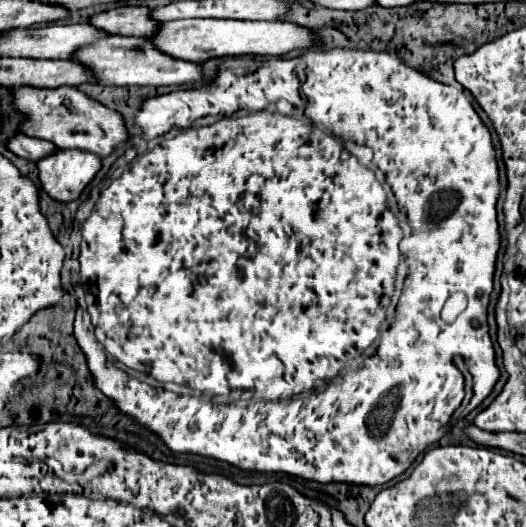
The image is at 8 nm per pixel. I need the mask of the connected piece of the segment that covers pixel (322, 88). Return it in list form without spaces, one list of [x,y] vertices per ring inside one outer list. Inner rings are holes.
[[[333,49],[333,51],[309,51],[309,53],[305,53],[305,55],[303,55],[303,56],[302,56],[302,57],[298,57],[298,58],[293,58],[293,59],[284,59],[284,58],[282,58],[282,57],[279,57],[279,58],[274,58],[274,59],[272,59],[272,60],[269,60],[269,61],[265,61],[265,63],[263,63],[263,61],[261,61],[261,62],[259,62],[259,61],[257,61],[257,60],[254,60],[254,59],[231,59],[231,61],[225,61],[225,63],[223,63],[223,65],[221,65],[221,69],[219,69],[219,75],[217,75],[217,79],[215,79],[215,83],[213,83],[213,85],[211,85],[211,87],[199,87],[199,89],[181,89],[181,91],[173,91],[173,93],[167,93],[167,95],[157,95],[157,97],[151,97],[151,99],[147,99],[147,101],[145,101],[145,103],[143,103],[143,107],[141,107],[141,111],[139,111],[139,115],[137,115],[137,119],[135,119],[135,123],[137,123],[137,125],[139,125],[139,127],[141,127],[141,129],[143,129],[143,133],[145,133],[145,139],[155,139],[155,137],[161,137],[161,135],[165,135],[165,133],[169,133],[169,131],[171,131],[171,129],[183,129],[183,131],[181,131],[181,133],[179,133],[179,135],[177,135],[177,137],[175,137],[175,139],[171,139],[171,141],[161,141],[161,143],[159,143],[159,145],[157,145],[157,147],[155,147],[155,149],[151,149],[151,151],[147,151],[147,153],[145,153],[145,155],[141,155],[141,157],[139,157],[139,159],[137,159],[137,161],[135,161],[135,165],[133,165],[133,167],[131,167],[131,169],[129,169],[129,171],[127,171],[127,173],[123,173],[123,177],[121,177],[121,179],[115,179],[115,181],[113,181],[113,183],[111,183],[111,185],[109,185],[109,187],[107,187],[107,189],[103,189],[103,188],[105,188],[105,187],[106,187],[106,186],[108,186],[108,185],[106,185],[106,184],[102,184],[102,185],[100,185],[100,187],[99,187],[99,192],[97,192],[97,193],[96,193],[96,194],[94,194],[94,195],[91,195],[91,196],[90,196],[90,197],[89,197],[89,198],[88,198],[88,199],[87,199],[87,200],[86,200],[86,201],[84,201],[84,202],[82,202],[82,203],[81,203],[81,205],[80,205],[80,206],[79,206],[79,208],[78,208],[78,210],[77,210],[77,212],[76,212],[76,215],[75,215],[75,220],[74,220],[74,223],[75,223],[75,224],[80,224],[80,225],[81,225],[81,224],[82,224],[82,223],[83,223],[83,222],[84,222],[84,221],[85,221],[85,220],[86,220],[86,219],[87,219],[87,218],[88,218],[88,217],[89,217],[89,219],[87,219],[87,221],[85,221],[85,223],[83,223],[83,243],[81,243],[81,257],[79,257],[79,261],[81,261],[81,281],[83,281],[83,284],[81,284],[81,283],[78,283],[78,281],[79,281],[79,278],[78,278],[78,273],[77,273],[77,272],[76,272],[76,271],[72,271],[72,272],[71,272],[71,284],[72,284],[72,285],[73,285],[73,287],[75,287],[75,286],[76,286],[76,287],[75,287],[75,289],[89,289],[89,293],[91,293],[91,295],[93,295],[93,301],[89,301],[89,303],[87,303],[87,304],[86,304],[86,302],[85,302],[85,297],[84,297],[84,296],[85,296],[85,290],[81,290],[81,291],[84,291],[84,293],[82,293],[82,294],[79,294],[79,293],[78,293],[78,292],[77,292],[77,295],[78,295],[78,300],[77,300],[77,302],[78,302],[78,306],[77,306],[77,317],[75,317],[75,339],[77,339],[77,343],[79,343],[79,347],[81,347],[81,349],[83,349],[83,351],[85,351],[85,355],[87,355],[87,361],[89,361],[89,371],[91,371],[91,373],[93,373],[93,379],[95,379],[95,381],[97,381],[97,387],[99,387],[99,389],[101,389],[101,391],[103,391],[103,393],[105,393],[105,395],[107,395],[107,397],[113,397],[113,401],[117,401],[117,407],[119,407],[119,409],[121,409],[121,411],[123,411],[123,413],[125,413],[125,415],[131,415],[131,417],[135,417],[135,419],[137,419],[137,421],[139,421],[139,423],[143,423],[143,425],[145,425],[145,427],[147,427],[147,429],[151,429],[151,431],[155,431],[155,433],[159,433],[159,437],[161,437],[161,439],[163,439],[163,441],[165,441],[165,443],[167,443],[167,445],[169,445],[169,449],[171,449],[171,451],[173,451],[173,453],[197,453],[197,455],[205,455],[205,457],[213,457],[213,459],[221,459],[221,461],[227,461],[227,463],[231,463],[231,465],[235,465],[235,467],[241,467],[241,469],[247,469],[247,471],[283,471],[283,473],[291,473],[291,475],[297,475],[297,477],[303,477],[303,479],[309,479],[309,481],[319,481],[319,483],[331,483],[331,481],[345,481],[345,483],[353,483],[353,485],[383,485],[383,483],[387,483],[387,481],[391,481],[391,479],[395,479],[395,477],[399,477],[399,475],[401,475],[401,473],[405,473],[405,471],[407,471],[407,469],[409,469],[409,465],[411,465],[411,463],[413,463],[413,461],[415,461],[415,459],[417,459],[417,455],[419,455],[419,453],[423,453],[423,449],[425,449],[425,447],[427,447],[427,445],[431,445],[431,443],[435,443],[435,441],[439,441],[439,439],[441,439],[441,437],[443,437],[443,433],[445,433],[445,429],[447,429],[447,425],[449,425],[449,423],[451,423],[451,421],[455,421],[455,419],[461,419],[461,417],[465,417],[465,415],[467,415],[467,413],[469,413],[469,411],[473,411],[473,409],[475,409],[475,407],[477,407],[477,405],[479,405],[479,403],[481,403],[481,401],[483,401],[483,399],[485,399],[485,397],[487,397],[487,395],[489,395],[489,393],[491,393],[491,389],[493,389],[493,385],[495,385],[495,381],[497,381],[497,379],[499,379],[499,369],[497,369],[497,365],[495,365],[495,351],[493,351],[493,345],[491,345],[491,339],[489,339],[489,327],[487,327],[487,305],[489,305],[489,295],[491,295],[491,291],[493,291],[493,273],[495,273],[495,259],[497,259],[497,249],[499,249],[499,225],[497,225],[497,209],[495,209],[495,203],[497,203],[497,195],[499,195],[499,175],[497,175],[497,161],[495,161],[495,151],[493,151],[493,143],[491,143],[491,135],[489,135],[489,131],[487,131],[487,127],[485,127],[485,125],[483,125],[483,123],[481,123],[481,119],[479,119],[479,115],[477,115],[477,113],[475,113],[475,109],[473,109],[473,105],[471,105],[471,103],[469,103],[469,99],[467,99],[467,97],[465,97],[465,95],[463,95],[463,91],[457,91],[457,89],[453,89],[453,87],[449,87],[449,85],[443,85],[443,83],[437,83],[437,81],[433,81],[433,79],[429,79],[429,77],[427,77],[427,75],[423,75],[423,73],[419,73],[419,71],[415,71],[415,69],[411,69],[411,67],[407,67],[407,65],[405,65],[405,63],[403,63],[403,61],[401,61],[401,59],[399,59],[399,57],[397,57],[397,55],[389,55],[389,53],[373,53],[373,51],[355,51],[355,49],[347,49],[347,51],[345,51],[345,49]],[[301,61],[303,61],[303,63],[305,63],[305,83],[303,83],[303,85],[301,85],[301,84],[300,84],[300,81],[299,81],[299,78],[298,78],[298,76],[297,76],[297,75],[296,75],[296,73],[295,73],[295,67],[296,67],[296,65],[297,65],[297,64],[299,64],[299,63],[300,63],[300,62],[301,62]],[[300,87],[301,87],[301,93],[303,93],[303,95],[305,95],[305,97],[307,97],[307,105],[305,105],[305,109],[307,109],[307,121],[297,121],[297,119],[291,119],[291,117],[285,117],[285,115],[279,115],[279,113],[269,113],[269,111],[263,111],[263,109],[267,109],[267,107],[271,107],[271,105],[275,105],[275,103],[277,103],[277,101],[279,101],[279,99],[286,99],[286,100],[287,100],[287,101],[289,101],[289,102],[290,102],[290,103],[291,103],[291,104],[293,104],[293,105],[294,105],[294,106],[300,106],[300,104],[301,104],[301,103],[302,103],[302,99],[301,99],[301,96],[300,96]],[[209,113],[229,113],[229,117],[223,117],[223,119],[219,119],[219,121],[217,121],[217,123],[213,123],[213,125],[195,125],[195,121],[199,121],[199,119],[203,119],[203,117],[209,117]],[[359,135],[365,135],[365,141],[367,141],[367,143],[369,143],[369,147],[371,147],[371,149],[373,149],[373,153],[375,153],[375,157],[373,157],[373,163],[377,163],[377,165],[379,165],[379,169],[383,169],[383,171],[385,171],[385,181],[387,181],[387,185],[389,185],[389,187],[391,187],[391,189],[393,189],[393,195],[395,195],[395,199],[397,199],[397,205],[399,205],[399,209],[401,209],[401,213],[403,213],[403,215],[405,215],[405,219],[407,219],[407,223],[409,223],[409,227],[411,227],[411,231],[413,231],[413,232],[412,232],[412,234],[411,234],[411,235],[410,235],[410,237],[409,237],[409,239],[408,239],[408,240],[405,240],[405,241],[406,241],[406,242],[404,242],[404,245],[405,245],[405,246],[404,246],[404,247],[406,247],[406,248],[403,248],[403,250],[402,250],[402,251],[403,251],[403,252],[402,252],[402,253],[403,253],[403,254],[404,254],[404,256],[405,256],[405,259],[406,259],[406,260],[407,260],[407,258],[411,258],[411,261],[409,261],[409,263],[407,263],[407,264],[406,264],[406,263],[405,263],[405,262],[404,262],[404,261],[401,261],[401,262],[400,262],[400,264],[399,264],[399,267],[398,267],[398,269],[397,269],[397,276],[396,276],[396,280],[395,280],[395,267],[397,267],[397,263],[399,263],[399,247],[397,247],[397,245],[399,245],[399,239],[401,239],[401,229],[399,229],[399,225],[397,225],[397,217],[395,217],[395,213],[393,213],[393,211],[391,211],[391,209],[389,209],[389,205],[387,205],[387,195],[385,195],[385,191],[383,191],[383,187],[381,187],[381,185],[379,185],[379,181],[377,181],[377,179],[375,179],[375,175],[373,175],[373,171],[369,171],[369,169],[367,169],[367,167],[363,167],[363,165],[361,165],[361,163],[359,163],[359,161],[357,161],[357,159],[355,159],[355,157],[353,157],[353,155],[349,155],[349,153],[347,153],[347,151],[345,151],[345,147],[343,147],[343,145],[341,145],[341,143],[339,143],[339,141],[337,141],[337,137],[349,137],[349,139],[351,139],[351,141],[353,141],[353,139],[357,139],[357,137],[359,137]],[[271,239],[277,239],[277,247],[273,247],[273,245],[271,245],[271,247],[269,247],[269,243],[265,243],[265,245],[261,245],[261,247],[259,247],[259,249],[257,249],[257,245],[259,245],[259,241],[271,241]],[[455,291],[463,291],[463,293],[465,293],[465,295],[467,295],[467,301],[469,301],[469,305],[467,305],[467,309],[465,309],[465,311],[463,311],[463,313],[461,313],[461,315],[459,315],[459,317],[457,317],[457,321],[455,321],[455,323],[453,323],[453,325],[447,325],[447,323],[443,323],[443,321],[441,321],[441,309],[443,309],[443,303],[445,303],[445,297],[449,297],[449,295],[451,295],[451,293],[455,293]],[[391,293],[393,293],[393,295],[392,295],[392,297],[391,297],[391,304],[390,304],[390,306],[389,306],[389,307],[388,307],[388,309],[387,309],[387,315],[386,315],[386,319],[385,319],[385,321],[384,321],[384,323],[383,323],[383,325],[385,325],[385,326],[387,326],[387,325],[389,325],[389,327],[387,327],[387,329],[385,329],[385,331],[383,331],[383,333],[381,333],[381,343],[379,343],[379,347],[377,347],[377,351],[375,351],[375,353],[374,353],[374,350],[375,350],[375,346],[374,346],[374,345],[373,345],[373,346],[371,346],[371,347],[369,347],[369,345],[371,345],[371,343],[373,343],[373,339],[375,339],[375,337],[377,337],[377,335],[379,335],[379,331],[381,331],[381,321],[383,321],[383,317],[385,317],[385,303],[383,303],[383,299],[385,299],[385,297],[387,297],[387,295],[391,295]],[[365,347],[369,347],[369,348],[367,348],[367,349],[366,349],[366,350],[365,350],[365,351],[364,351],[364,354],[363,354],[363,355],[364,355],[364,356],[371,356],[371,357],[365,357],[365,359],[363,359],[363,367],[359,367],[359,369],[357,369],[357,371],[349,371],[349,373],[345,373],[345,375],[337,375],[337,373],[339,373],[339,371],[341,371],[341,369],[343,369],[343,363],[345,363],[345,361],[347,361],[347,359],[353,359],[353,357],[357,357],[357,355],[359,355],[359,353],[361,353],[361,351],[363,351],[363,349],[365,349]],[[105,349],[107,349],[107,351],[109,351],[109,353],[111,353],[111,355],[113,355],[113,357],[115,357],[115,359],[117,359],[117,361],[119,361],[119,363],[123,363],[123,365],[125,365],[125,367],[127,367],[127,369],[133,369],[133,371],[143,371],[143,373],[151,373],[151,375],[153,375],[153,377],[155,377],[155,379],[157,379],[157,381],[159,381],[159,383],[167,383],[167,381],[175,381],[175,383],[181,383],[181,385],[189,385],[189,387],[193,387],[193,389],[199,389],[199,391],[203,391],[203,393],[207,393],[207,395],[231,395],[231,399],[239,399],[239,397],[241,397],[241,393],[245,393],[245,391],[251,391],[251,393],[253,393],[253,397],[255,397],[255,399],[265,399],[265,401],[257,401],[257,403],[256,403],[256,401],[254,401],[254,400],[253,400],[253,397],[252,397],[252,399],[251,399],[251,401],[250,401],[250,404],[251,404],[251,403],[253,403],[253,405],[250,405],[250,404],[249,404],[249,407],[237,407],[237,405],[233,405],[233,404],[235,404],[235,401],[230,401],[230,400],[228,400],[228,401],[227,401],[227,402],[226,402],[226,403],[213,403],[213,401],[211,401],[211,399],[209,399],[209,397],[199,397],[199,395],[183,395],[183,393],[173,393],[173,391],[167,391],[167,389],[159,389],[159,387],[153,387],[153,385],[147,385],[147,383],[143,383],[143,381],[139,381],[139,379],[137,379],[137,377],[129,377],[129,373],[126,373],[126,372],[125,372],[125,371],[123,371],[123,369],[119,369],[119,367],[115,367],[115,365],[111,365],[111,363],[109,363],[109,361],[107,361],[107,353],[105,353]]]

